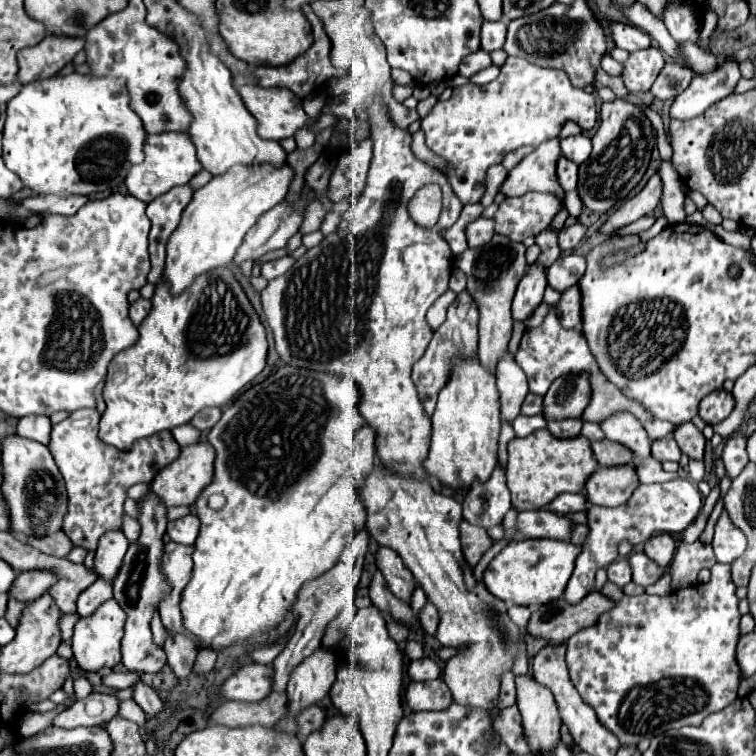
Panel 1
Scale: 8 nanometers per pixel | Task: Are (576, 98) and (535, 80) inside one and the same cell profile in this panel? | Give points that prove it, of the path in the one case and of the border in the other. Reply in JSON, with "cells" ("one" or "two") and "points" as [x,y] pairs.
{"cells":"one","points":[[555,85]]}

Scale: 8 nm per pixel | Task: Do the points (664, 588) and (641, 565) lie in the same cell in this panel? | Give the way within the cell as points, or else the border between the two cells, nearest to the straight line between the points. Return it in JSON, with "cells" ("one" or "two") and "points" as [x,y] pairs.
{"cells":"two","points":[[645,588],[649,587],[650,585],[657,584],[657,582],[661,580],[661,578],[668,572]]}

